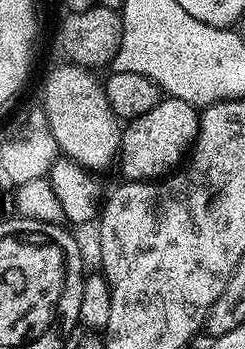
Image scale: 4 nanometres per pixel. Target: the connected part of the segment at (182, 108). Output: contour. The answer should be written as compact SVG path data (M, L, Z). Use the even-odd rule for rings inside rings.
M163 97L159 105L143 113L143 117L128 120L121 132L119 164L125 174L122 176L129 181L153 181L168 176L190 154L197 139L198 122L198 108L172 97Z

